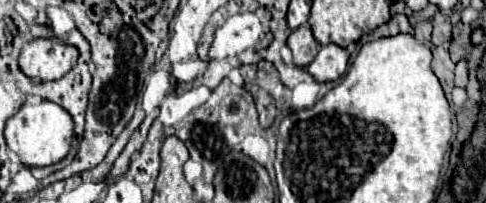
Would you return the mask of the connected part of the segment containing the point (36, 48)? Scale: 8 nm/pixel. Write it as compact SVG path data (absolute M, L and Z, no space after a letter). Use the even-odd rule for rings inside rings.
M36 38L22 48L18 66L28 78L50 82L70 72L76 60L78 60L78 50L74 50L74 46L66 46L58 40Z

